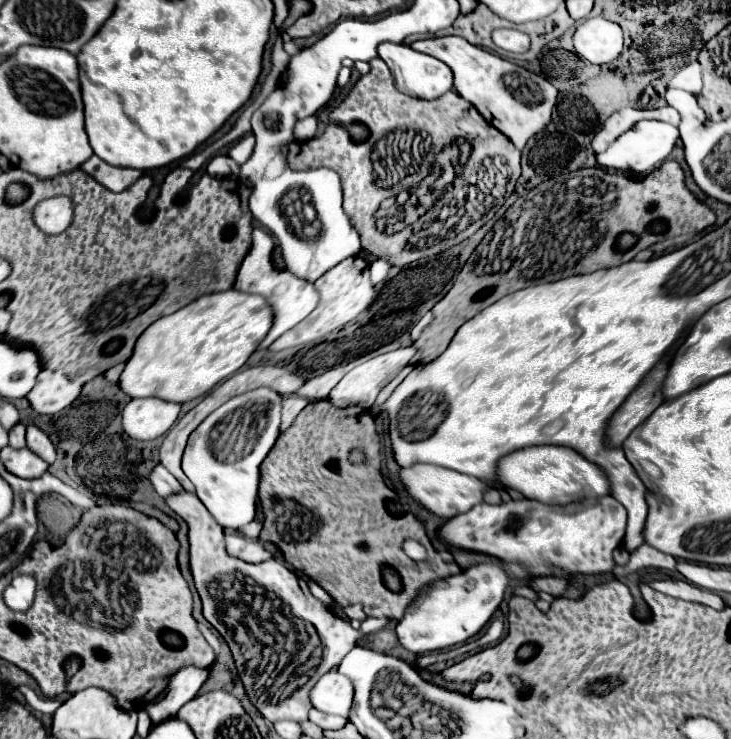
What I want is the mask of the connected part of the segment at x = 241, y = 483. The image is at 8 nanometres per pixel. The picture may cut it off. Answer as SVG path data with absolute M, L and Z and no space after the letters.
M223 404L205 422L201 422L199 428L191 434L183 456L183 470L189 476L189 480L195 484L201 502L213 514L213 518L223 528L237 530L255 518L259 466L275 446L277 438L273 438L271 442L257 440L251 452L231 452L229 446L225 446L225 438L223 438L225 416L229 416L229 412L233 410Z

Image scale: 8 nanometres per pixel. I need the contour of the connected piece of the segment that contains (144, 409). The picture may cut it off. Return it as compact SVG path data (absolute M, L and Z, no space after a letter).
M137 398L123 410L123 430L135 440L155 440L177 424L179 414L181 404L161 398Z

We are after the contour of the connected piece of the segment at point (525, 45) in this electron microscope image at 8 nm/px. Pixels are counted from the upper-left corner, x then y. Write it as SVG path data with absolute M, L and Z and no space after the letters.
M495 30L493 42L507 52L527 52L529 50L529 36L519 30Z

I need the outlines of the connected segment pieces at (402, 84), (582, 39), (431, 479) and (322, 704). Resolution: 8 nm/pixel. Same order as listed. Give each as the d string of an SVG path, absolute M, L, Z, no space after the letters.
M391 42L380 44L377 52L383 62L389 66L395 80L395 88L407 96L421 98L421 100L435 100L453 88L453 72L447 68L447 64L443 64L437 58L415 52L405 44L391 44Z
M587 18L573 34L575 54L593 64L609 64L623 50L623 30L605 18Z
M415 464L409 468L401 468L401 480L403 480L407 492L421 506L425 506L433 514L445 516L445 518L453 518L457 514L471 510L475 504L483 502L483 490L487 490L487 486L477 478L465 476L465 474L449 470L449 468L431 466L431 464Z
M337 670L327 672L311 690L311 704L325 714L349 718L349 708L353 706L353 682Z

